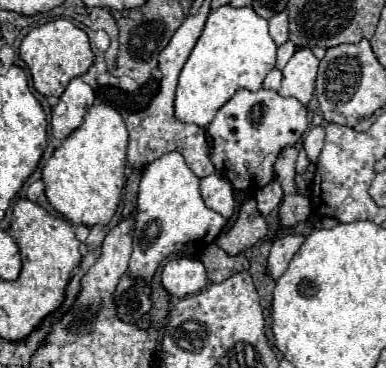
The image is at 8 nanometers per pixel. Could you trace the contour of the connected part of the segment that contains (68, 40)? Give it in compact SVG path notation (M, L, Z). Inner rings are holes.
M58 18L38 28L32 28L20 44L20 58L30 68L34 88L44 96L60 96L68 82L82 76L94 62L86 32L66 18Z

